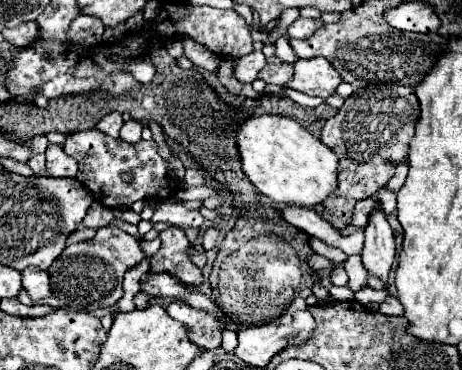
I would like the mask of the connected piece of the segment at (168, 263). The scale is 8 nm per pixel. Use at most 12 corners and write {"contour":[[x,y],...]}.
{"contour":[[180,227],[160,233],[162,247],[150,269],[174,273],[200,285],[202,273],[190,261],[190,241]]}

